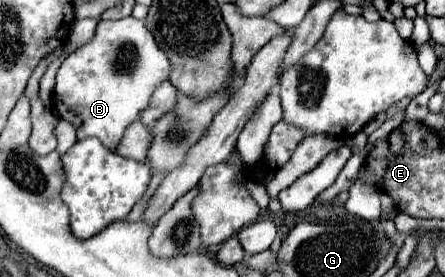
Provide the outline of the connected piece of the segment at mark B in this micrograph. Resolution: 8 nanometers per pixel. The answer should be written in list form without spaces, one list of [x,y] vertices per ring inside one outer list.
[[[133,17],[99,21],[95,37],[73,51],[57,71],[55,111],[77,129],[77,139],[97,137],[107,149],[115,149],[129,123],[139,119],[151,91],[169,77],[171,63],[159,51],[145,21]]]

